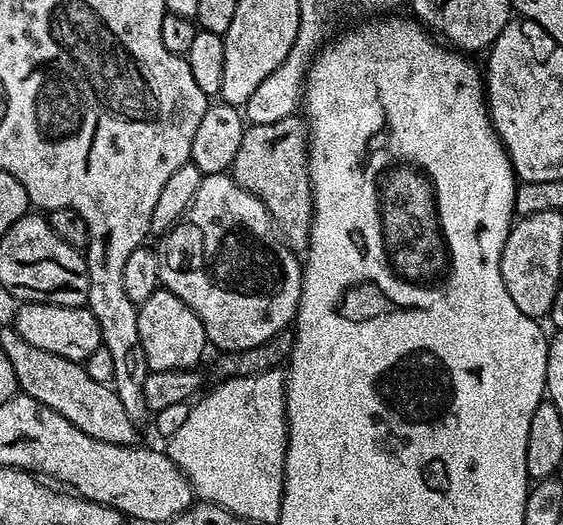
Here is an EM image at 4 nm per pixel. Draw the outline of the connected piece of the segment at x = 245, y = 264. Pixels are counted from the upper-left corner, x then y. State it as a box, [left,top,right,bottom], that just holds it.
[160,173,303,351]

